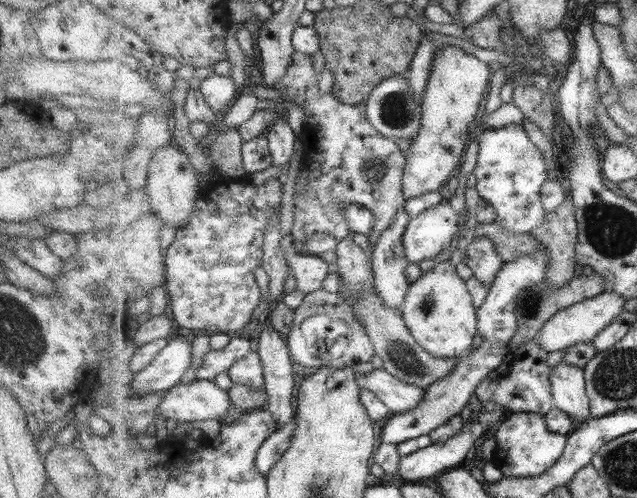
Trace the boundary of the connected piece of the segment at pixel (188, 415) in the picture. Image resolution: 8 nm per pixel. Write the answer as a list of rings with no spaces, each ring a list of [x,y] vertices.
[[[193,380],[190,384],[179,382],[164,395],[157,414],[164,419],[187,421],[207,421],[216,419],[222,423],[223,417],[233,411],[232,400],[227,390],[221,389],[211,380]]]

